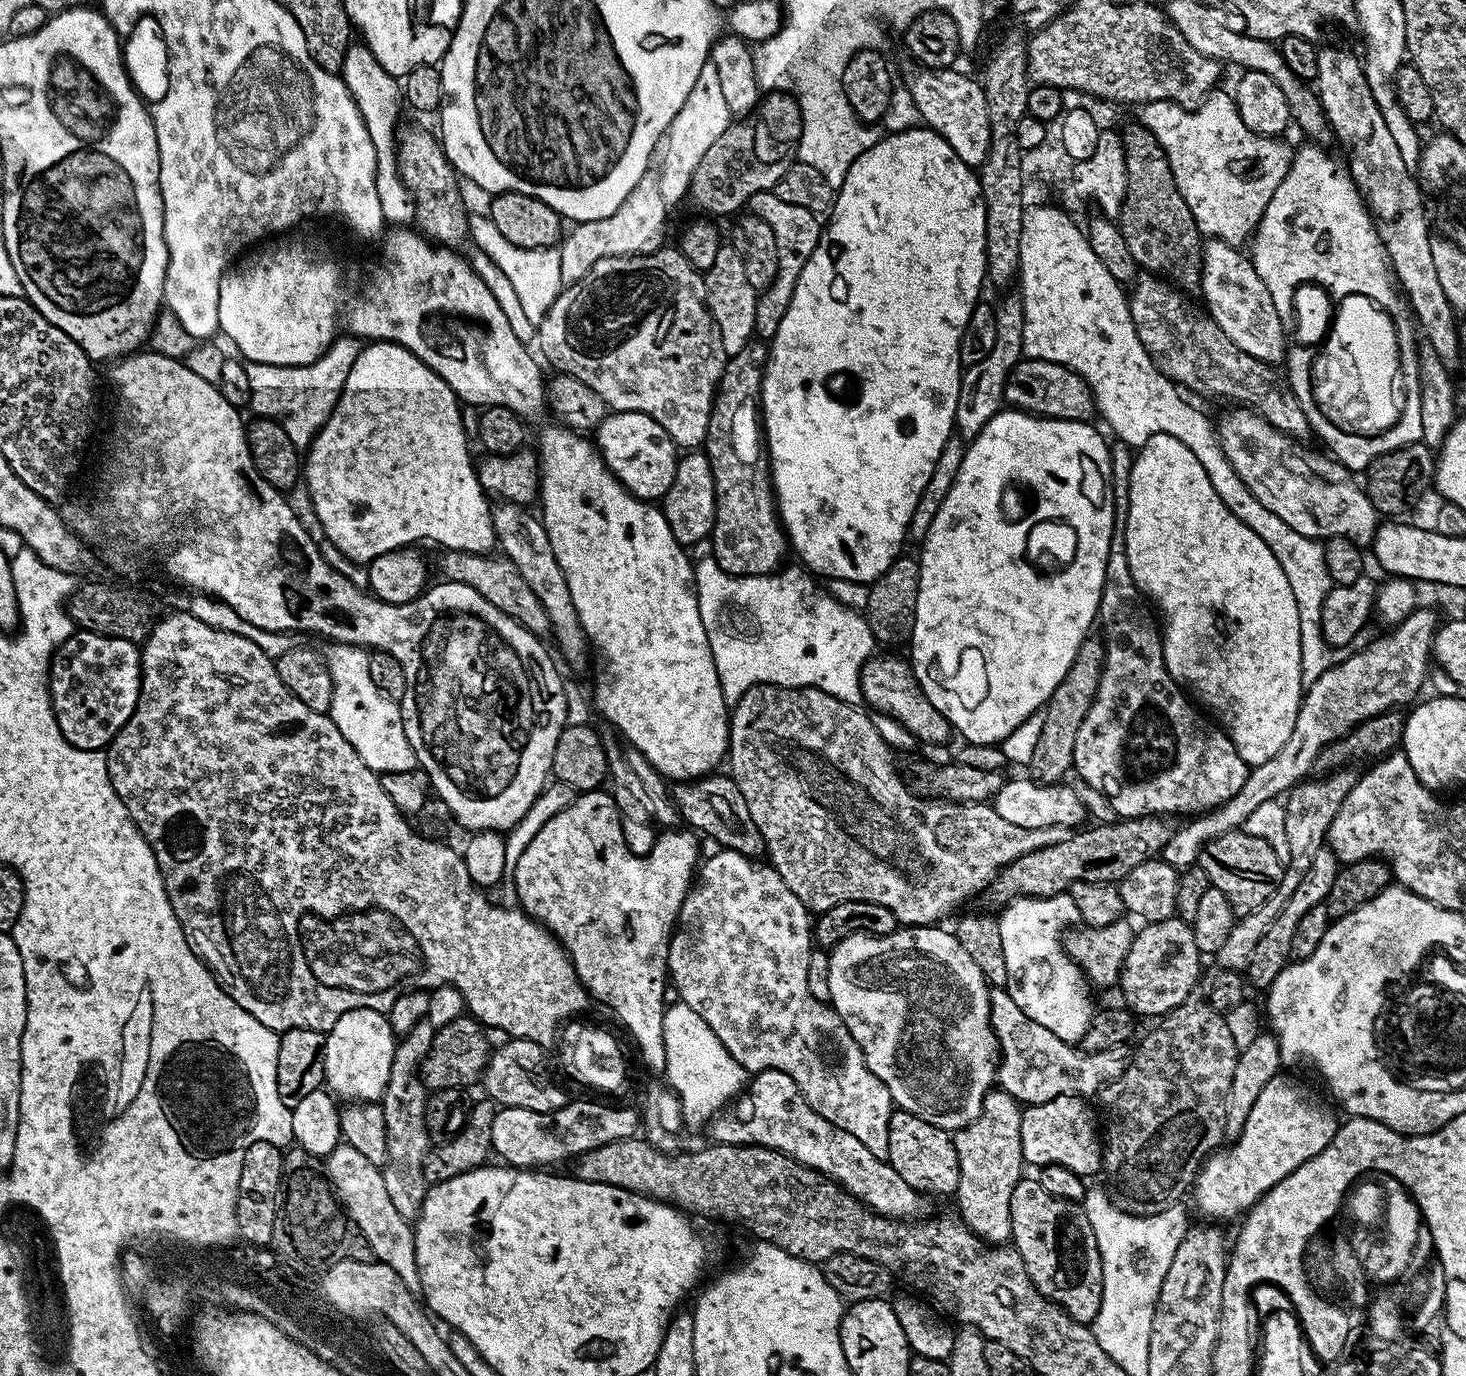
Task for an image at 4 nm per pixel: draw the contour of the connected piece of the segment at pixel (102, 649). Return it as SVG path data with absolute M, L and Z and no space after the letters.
M76 630L52 654L48 690L58 726L67 740L87 752L107 749L136 709L140 697L140 648L130 641Z

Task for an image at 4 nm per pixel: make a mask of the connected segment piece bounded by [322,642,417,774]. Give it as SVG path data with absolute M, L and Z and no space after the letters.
M354 644L327 645L322 655L332 679L332 707L330 715L334 726L342 730L342 738L354 746L358 758L378 774L411 772L417 767L416 755L402 726L400 705L389 696L383 696L370 678L368 652Z

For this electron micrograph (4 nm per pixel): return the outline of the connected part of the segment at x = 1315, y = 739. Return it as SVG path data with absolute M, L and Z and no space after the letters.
M1412 612L1391 629L1391 636L1374 641L1364 650L1327 668L1317 682L1310 684L1301 697L1298 718L1286 745L1269 762L1255 765L1248 773L1242 790L1212 811L1193 817L1192 822L1175 829L1161 852L1165 862L1177 870L1193 867L1205 844L1224 833L1243 827L1246 818L1262 802L1275 800L1290 792L1315 767L1322 748L1348 735L1362 721L1382 712L1400 708L1422 688L1430 664L1435 632L1416 626Z

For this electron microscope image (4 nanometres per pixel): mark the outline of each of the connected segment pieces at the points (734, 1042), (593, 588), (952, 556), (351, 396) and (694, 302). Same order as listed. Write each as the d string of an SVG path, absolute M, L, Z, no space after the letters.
M716 850L716 853L706 860L699 865L698 879L688 890L688 896L680 908L679 921L672 933L672 941L668 943L668 974L671 987L672 984L676 987L676 992L684 999L685 1006L696 1015L693 1017L699 1018L706 1026L710 1026L710 1030L714 1030L714 1034L718 1034L722 1046L730 1050L730 1054L744 1067L745 1072L755 1074L766 1070L782 1070L782 1074L790 1074L790 1078L798 1082L798 1090L802 1090L806 1102L810 1102L810 1106L818 1110L818 1114L822 1114L826 1122L846 1130L846 1134L854 1134L854 1138L858 1138L858 1142L862 1142L862 1146L866 1146L870 1154L881 1158L887 1157L890 1118L894 1111L890 1090L875 1076L870 1066L866 1066L866 1058L858 1042L854 1042L850 1030L846 1030L846 1022L842 1022L831 1003L814 998L814 994L810 994L810 982L806 982L806 970L810 970L810 958L814 951L814 924L810 919L809 909L805 908L804 903L788 889L786 882L782 882L780 875L771 866L764 865L763 868L753 857L727 850Z
M552 422L549 428L540 432L540 452L538 460L542 471L538 476L538 505L544 513L542 519L544 529L550 538L550 546L554 546L554 558L558 558L558 566L566 574L566 582L570 586L570 594L574 598L574 610L578 610L578 618L582 622L584 632L588 635L591 647L604 655L604 673L596 684L596 704L600 712L625 736L631 747L640 751L654 766L654 770L672 782L698 780L701 776L715 773L716 768L725 759L728 750L728 725L730 723L730 706L725 702L722 686L718 682L718 670L714 666L714 658L710 650L710 642L706 638L706 626L702 626L702 614L698 606L696 589L693 584L694 564L686 553L685 545L670 534L670 526L666 522L663 511L655 503L639 500L620 485L616 475L604 465L599 451L587 435L573 429L565 428Z
M996 412L994 418L990 418L990 422L986 422L986 426L982 426L979 434L965 447L962 466L958 466L950 494L946 494L942 506L938 506L938 514L934 514L934 522L930 522L930 530L926 530L924 535L924 549L918 553L920 577L914 634L910 641L911 668L925 697L933 703L935 710L948 719L957 733L960 731L965 736L963 739L967 743L999 745L1000 740L1014 735L1032 715L1035 717L1048 703L1054 690L1058 690L1058 682L1066 678L1066 670L1070 670L1074 654L1078 654L1078 646L1082 646L1097 623L1116 507L1112 504L1110 483L1110 444L1092 426L1082 420L1049 420L1033 416L1031 412Z
M372 342L369 343L365 348L358 354L358 358L354 362L354 366L350 370L350 378L346 378L346 386L342 390L340 395L340 401L337 402L336 408L330 414L330 418L324 425L320 428L320 433L318 433L312 443L308 445L306 449L306 459L302 464L302 480L303 483L308 483L308 496L312 499L312 512L316 515L316 520L320 523L320 528L322 531L328 535L328 540L345 556L348 560L353 560L356 564L361 564L361 566L367 566L372 563L374 558L378 558L382 554L387 552L395 552L398 548L406 548L415 545L417 542L415 540L428 540L432 539L434 543L441 544L439 547L444 550L451 550L454 552L483 552L485 554L491 553L493 551L494 545L497 543L496 531L492 525L492 508L490 507L489 497L486 495L485 490L482 485L480 485L480 477L478 475L477 465L472 464L472 456L468 453L468 436L464 433L464 420L460 417L460 408L462 409L461 401L457 400L456 396L450 390L450 386L446 386L446 382L437 372L427 368L421 360L419 360L416 355L410 350L406 350L400 344L389 344L387 342Z
M665 246L659 248L657 252L647 252L641 256L615 256L594 262L594 266L582 279L561 288L554 306L550 306L546 318L539 324L538 332L540 332L540 348L545 356L543 359L545 361L548 359L563 375L578 378L586 382L590 390L602 394L609 409L617 412L641 412L654 418L654 422L658 422L658 426L662 426L662 430L666 430L666 434L670 434L672 441L681 449L696 450L703 445L708 433L716 385L720 382L720 376L724 372L724 365L727 364L729 356L722 346L722 338L716 331L712 311L708 309L708 291L704 285L703 275L697 272L696 267L675 247Z

